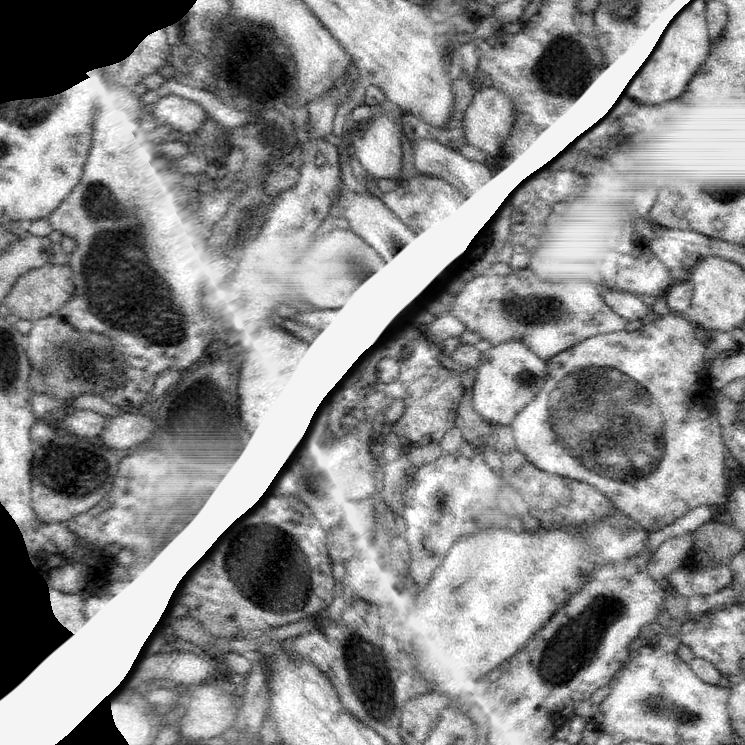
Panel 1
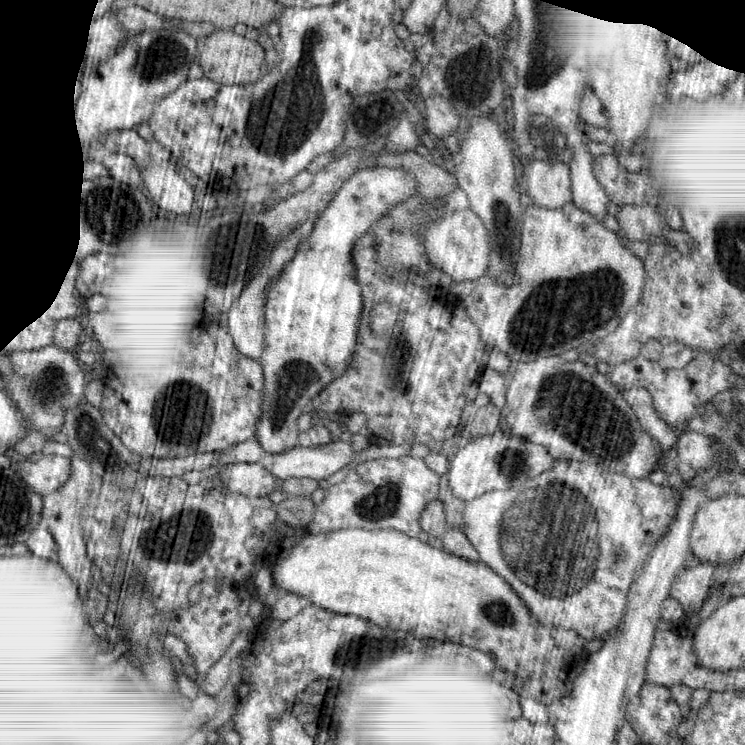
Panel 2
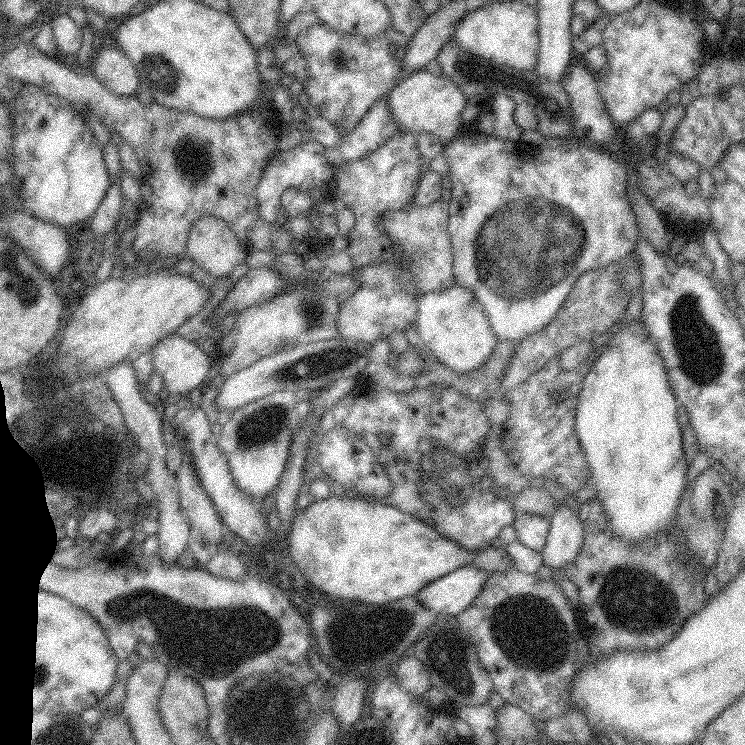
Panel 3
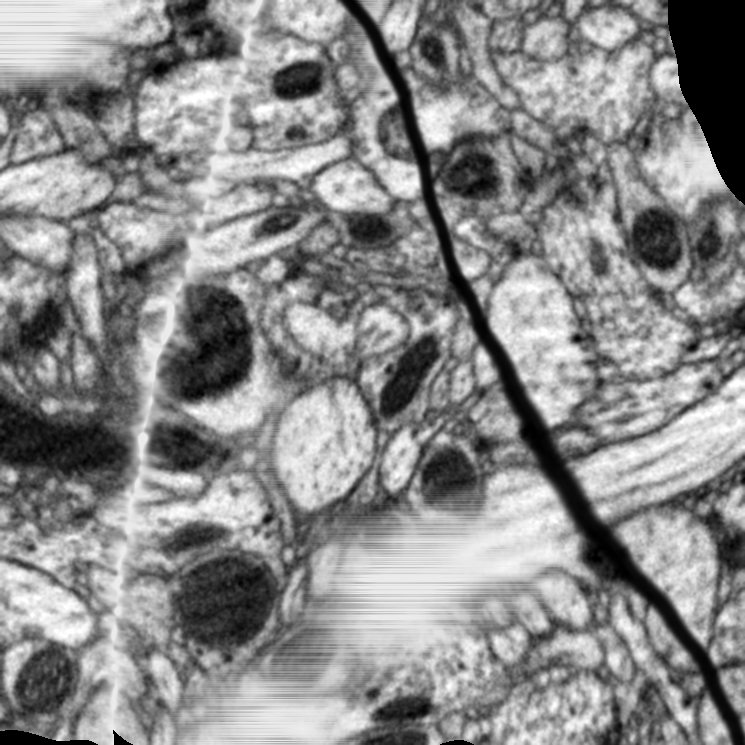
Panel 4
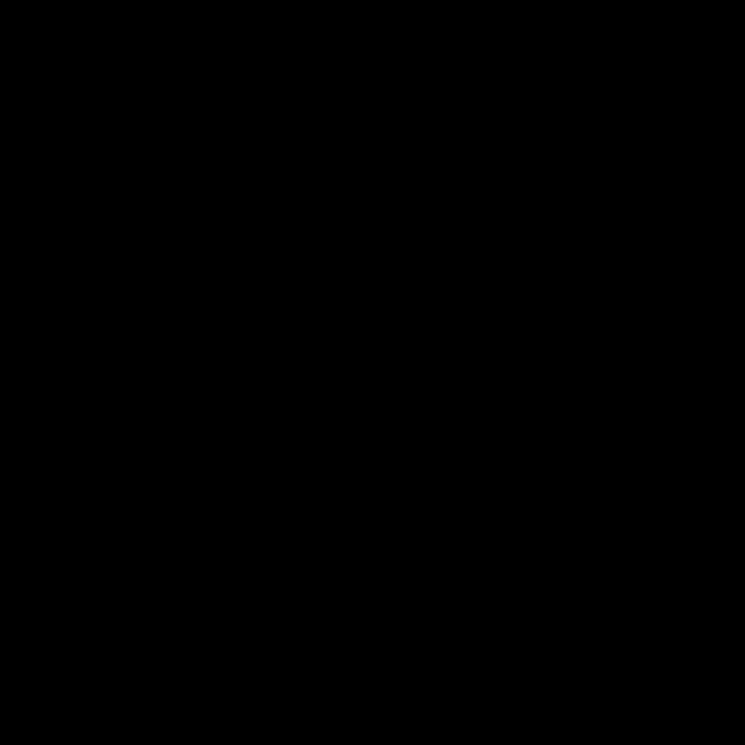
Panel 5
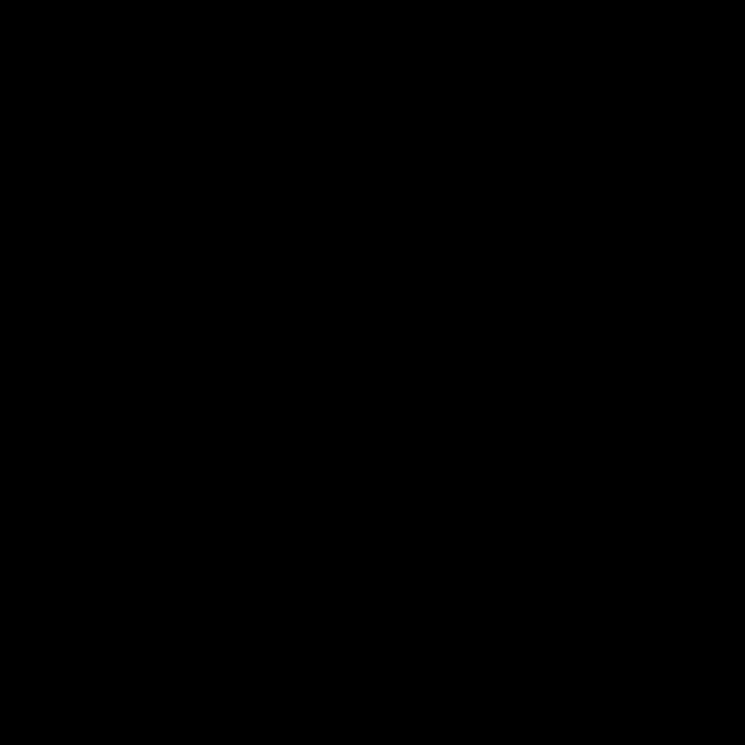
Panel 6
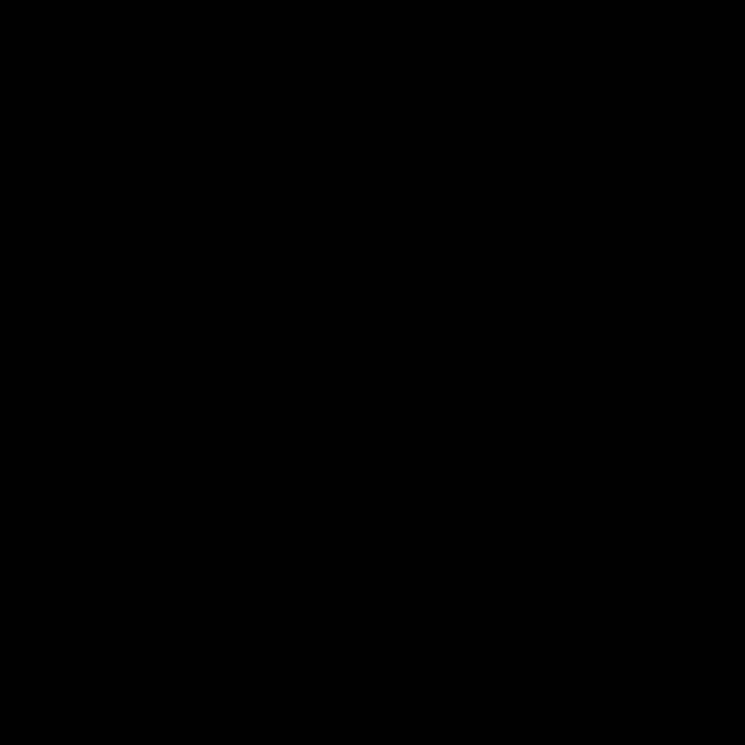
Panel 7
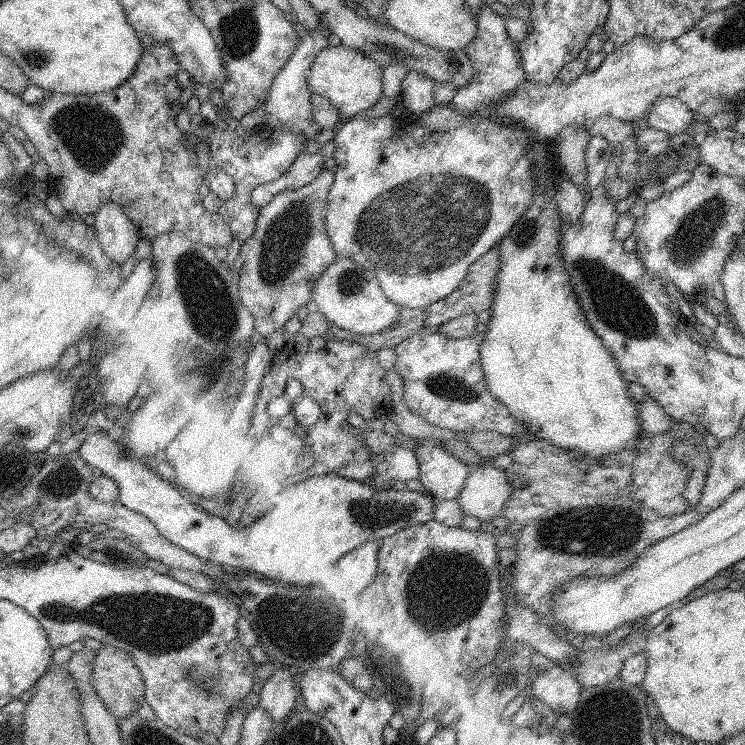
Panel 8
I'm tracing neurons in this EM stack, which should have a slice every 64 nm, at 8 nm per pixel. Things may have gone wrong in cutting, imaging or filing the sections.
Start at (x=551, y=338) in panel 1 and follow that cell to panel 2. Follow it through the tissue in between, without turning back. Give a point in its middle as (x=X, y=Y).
(x=564, y=406)

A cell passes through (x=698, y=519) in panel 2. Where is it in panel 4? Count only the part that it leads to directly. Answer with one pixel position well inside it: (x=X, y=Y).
(x=319, y=7)

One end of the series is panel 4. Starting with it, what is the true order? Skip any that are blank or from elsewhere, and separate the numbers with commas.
4, 3, 1, 8, 2

